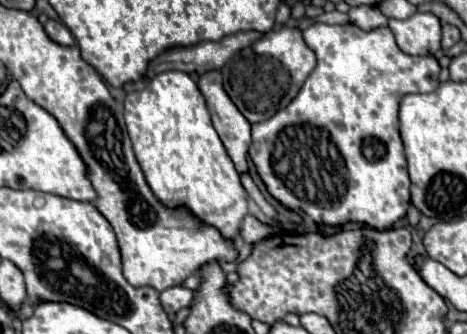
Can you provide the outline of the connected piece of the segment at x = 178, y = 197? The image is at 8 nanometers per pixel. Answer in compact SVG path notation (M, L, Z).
M165 71L151 79L151 83L141 89L127 93L125 97L125 123L129 137L133 141L135 157L145 173L147 185L155 197L169 209L185 207L203 225L215 227L223 239L235 241L241 235L241 223L247 215L247 193L241 185L219 135L213 129L205 97L201 95L197 83L183 71Z

